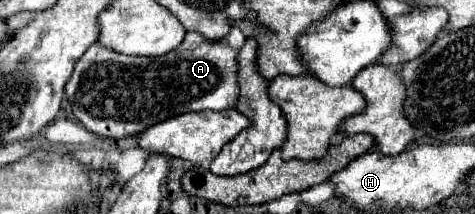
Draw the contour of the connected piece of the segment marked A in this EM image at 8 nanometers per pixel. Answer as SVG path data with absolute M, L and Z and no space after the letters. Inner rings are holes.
M232 27L232 31L222 41L204 39L200 33L188 33L174 51L160 55L160 57L134 57L134 55L120 55L118 51L108 51L94 43L88 51L76 61L74 71L66 83L66 97L72 105L76 119L92 133L108 137L108 139L122 139L128 135L140 135L148 127L162 123L164 119L188 113L188 111L226 111L236 107L236 99L240 97L238 79L236 79L236 55L240 47L246 43L246 35Z

